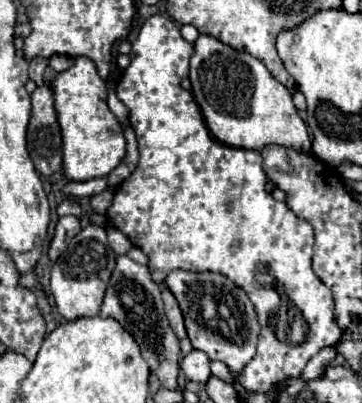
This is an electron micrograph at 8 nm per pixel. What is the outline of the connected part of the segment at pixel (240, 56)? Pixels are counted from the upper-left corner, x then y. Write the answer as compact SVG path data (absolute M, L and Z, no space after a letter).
M201 35L193 47L189 73L193 97L219 143L239 149L263 149L277 143L311 153L311 139L293 105L293 91L281 85L259 59L239 49L233 59L233 47L211 35Z

